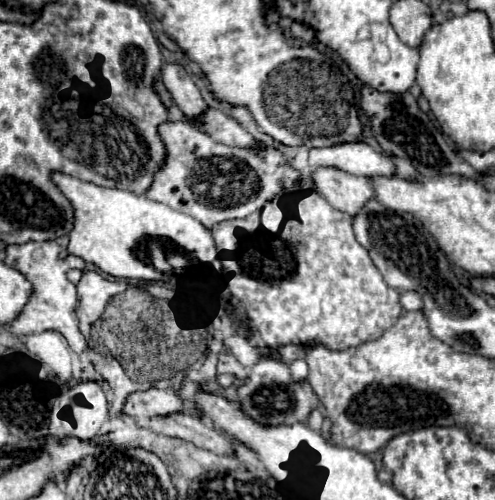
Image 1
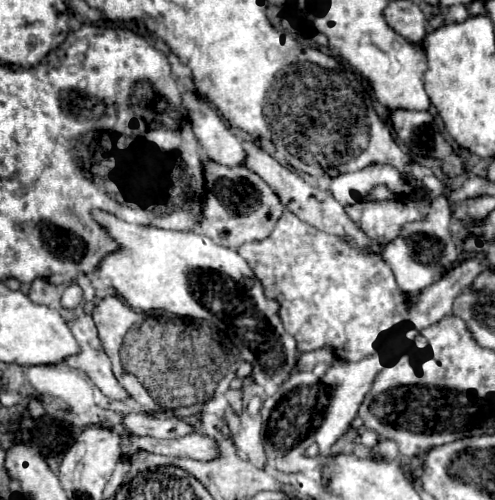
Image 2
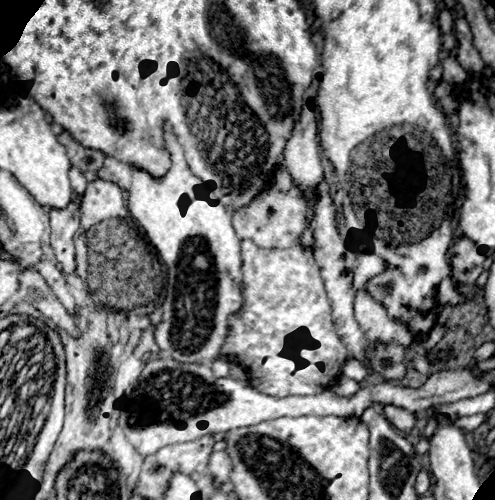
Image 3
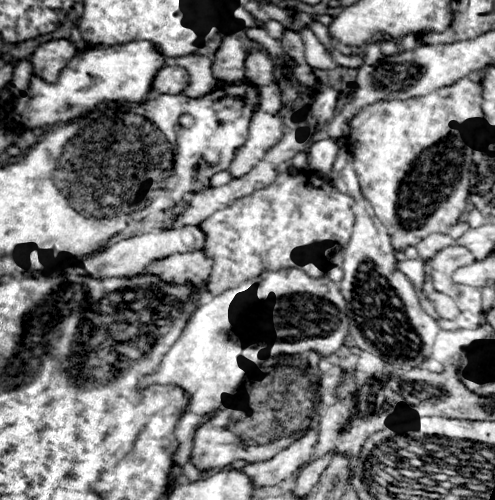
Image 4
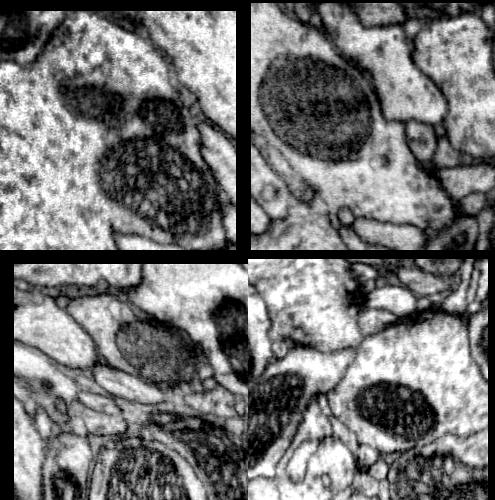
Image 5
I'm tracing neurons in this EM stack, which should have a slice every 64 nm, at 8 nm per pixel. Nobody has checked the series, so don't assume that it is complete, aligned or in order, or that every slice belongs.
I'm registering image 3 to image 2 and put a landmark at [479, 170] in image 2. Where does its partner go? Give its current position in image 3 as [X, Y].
[478, 335]

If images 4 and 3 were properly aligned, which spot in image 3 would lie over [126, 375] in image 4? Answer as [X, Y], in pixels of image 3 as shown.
[191, 138]

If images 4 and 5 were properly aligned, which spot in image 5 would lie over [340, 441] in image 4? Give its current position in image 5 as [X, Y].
[153, 421]

